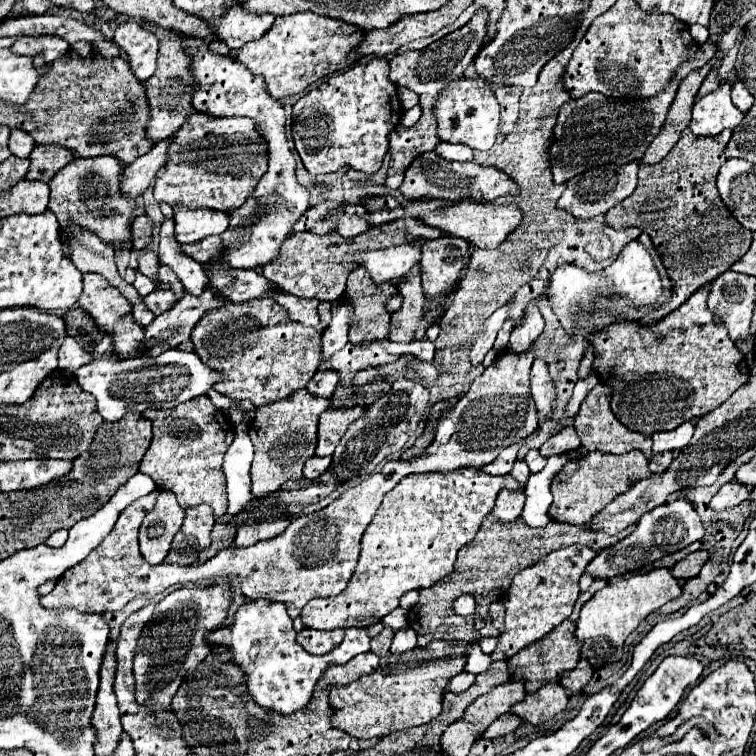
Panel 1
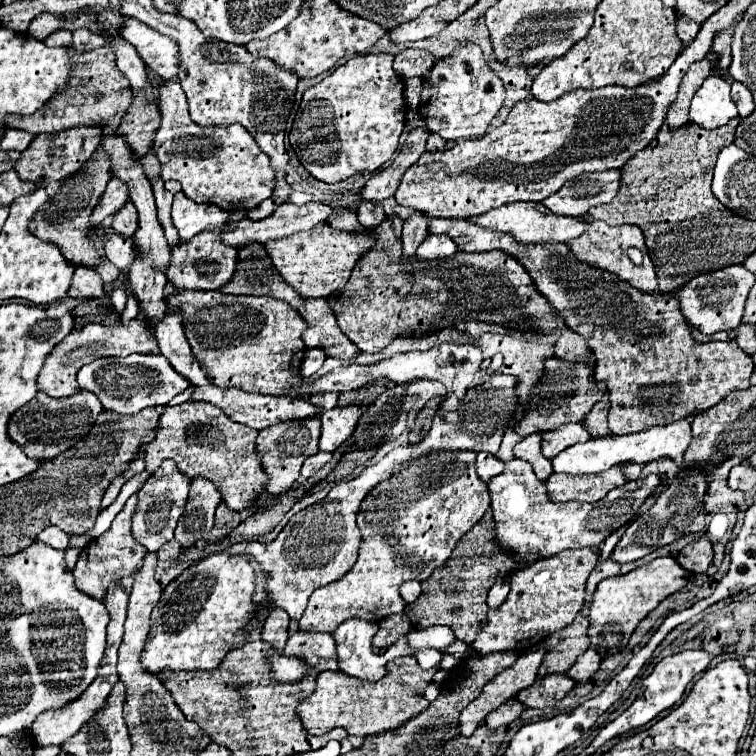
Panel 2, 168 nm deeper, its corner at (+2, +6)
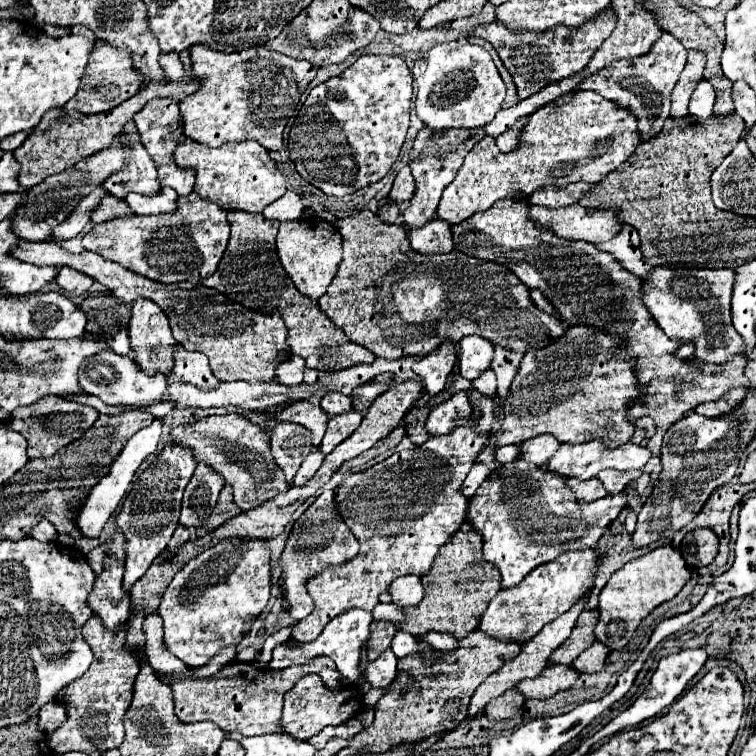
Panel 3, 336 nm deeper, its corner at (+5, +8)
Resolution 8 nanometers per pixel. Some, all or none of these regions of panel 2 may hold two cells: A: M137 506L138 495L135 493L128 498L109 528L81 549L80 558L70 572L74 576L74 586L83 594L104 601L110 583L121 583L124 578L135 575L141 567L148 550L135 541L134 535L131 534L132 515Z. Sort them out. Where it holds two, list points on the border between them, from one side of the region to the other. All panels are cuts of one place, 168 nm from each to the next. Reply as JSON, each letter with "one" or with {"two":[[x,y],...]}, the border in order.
{"A":"one"}

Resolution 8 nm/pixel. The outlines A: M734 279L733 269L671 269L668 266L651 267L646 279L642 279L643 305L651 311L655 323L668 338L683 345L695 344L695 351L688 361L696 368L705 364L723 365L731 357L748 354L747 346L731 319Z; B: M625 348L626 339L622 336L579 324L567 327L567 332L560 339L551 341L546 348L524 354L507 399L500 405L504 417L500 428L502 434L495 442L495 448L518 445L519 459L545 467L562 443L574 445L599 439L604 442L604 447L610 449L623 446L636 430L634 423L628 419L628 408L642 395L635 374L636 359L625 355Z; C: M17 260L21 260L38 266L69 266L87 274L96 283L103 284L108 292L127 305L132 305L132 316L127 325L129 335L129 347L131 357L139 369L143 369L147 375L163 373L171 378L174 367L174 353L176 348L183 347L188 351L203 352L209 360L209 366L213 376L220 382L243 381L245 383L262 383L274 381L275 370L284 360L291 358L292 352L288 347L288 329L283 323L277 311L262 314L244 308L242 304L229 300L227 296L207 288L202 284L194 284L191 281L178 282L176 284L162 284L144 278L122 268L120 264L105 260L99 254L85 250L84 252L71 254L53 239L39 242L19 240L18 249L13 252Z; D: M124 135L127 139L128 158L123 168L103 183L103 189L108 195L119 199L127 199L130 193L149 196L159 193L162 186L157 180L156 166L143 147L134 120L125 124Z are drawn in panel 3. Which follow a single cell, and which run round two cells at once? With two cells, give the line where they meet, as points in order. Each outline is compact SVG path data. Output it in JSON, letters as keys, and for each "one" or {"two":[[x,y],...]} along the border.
{"A":"one","B":{"two":[[561,443],[550,433],[540,433],[523,440],[518,445]]},"C":{"two":[[132,304],[137,297],[150,299],[164,313],[168,320],[171,334],[179,345]]},"D":"one"}

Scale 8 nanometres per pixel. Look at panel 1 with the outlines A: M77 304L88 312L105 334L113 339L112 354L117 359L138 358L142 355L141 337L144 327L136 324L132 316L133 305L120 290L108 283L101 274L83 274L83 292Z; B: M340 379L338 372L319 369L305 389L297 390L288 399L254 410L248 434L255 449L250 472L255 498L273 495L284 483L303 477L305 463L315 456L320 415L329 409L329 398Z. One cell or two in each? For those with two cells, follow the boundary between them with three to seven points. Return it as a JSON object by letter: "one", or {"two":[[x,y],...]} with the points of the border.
{"A":"one","B":{"two":[[304,389],[310,394],[328,399]]}}

